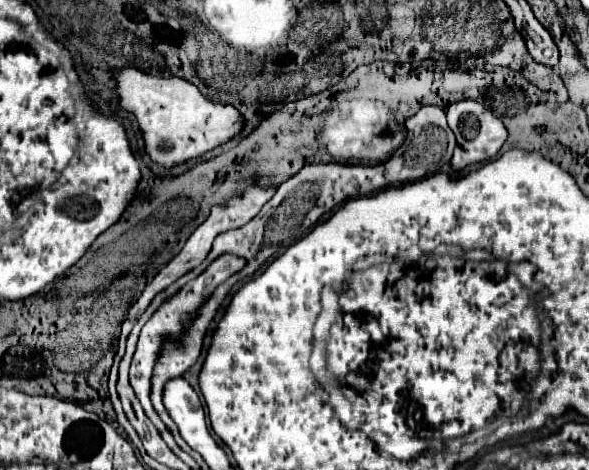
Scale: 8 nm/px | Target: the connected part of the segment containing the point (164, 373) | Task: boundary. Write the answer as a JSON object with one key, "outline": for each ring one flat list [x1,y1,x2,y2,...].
{"outline":[[247,262,247,266,239,272,239,274,235,274,235,276,231,276,225,284,221,284,215,292,213,292,213,296,209,298,209,302,197,312,197,318,193,320,193,324,189,326,189,330,187,330,187,340,185,340,185,344,181,344,181,346,175,346,175,344,171,344,171,346,167,346,165,350,163,350,163,354,161,354,161,358,159,358,159,362,157,362,157,366,155,366,155,374,153,374,153,380,151,380,151,402,153,402,153,406,155,406,155,410,157,410,157,414,161,416,161,420,165,422,165,426,171,430,171,434,173,434,173,438,175,440,179,440,181,436,179,436,179,432,177,432,177,426,173,424,173,420,171,420,171,416,169,416,169,412,165,412,165,406,163,406,163,400,161,400,161,392,163,392,163,384,165,384,165,380,171,380,173,376,183,376,195,362,197,362,197,358,199,358,199,354,201,354,201,348,203,348,203,338,205,338,205,334,207,334,207,328,209,328,209,324,211,324,211,320,215,318,215,314,217,314,217,310,219,310,219,306,221,306,221,302,225,300,225,296,229,294,229,290,237,284,237,282,241,282,245,276,253,276,255,272,257,272,259,268,251,268,249,266,249,262]]}

